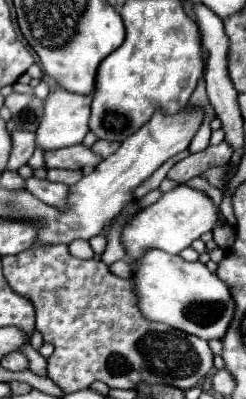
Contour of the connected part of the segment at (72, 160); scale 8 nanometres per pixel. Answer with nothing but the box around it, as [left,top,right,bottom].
[44,146,100,168]

